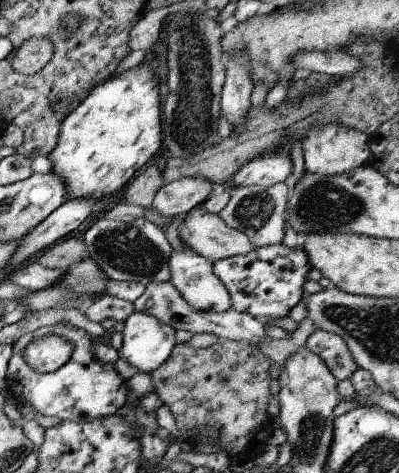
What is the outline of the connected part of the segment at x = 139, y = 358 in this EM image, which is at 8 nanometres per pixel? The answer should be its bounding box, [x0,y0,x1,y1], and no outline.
[119,311,176,372]

